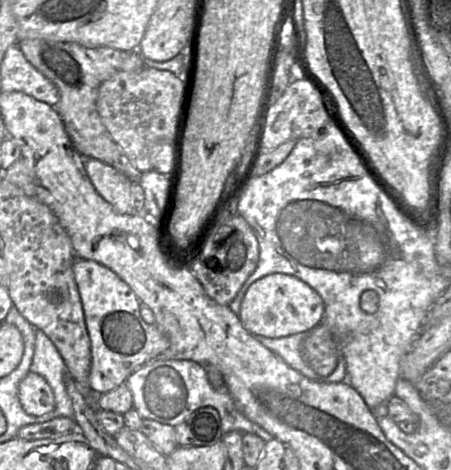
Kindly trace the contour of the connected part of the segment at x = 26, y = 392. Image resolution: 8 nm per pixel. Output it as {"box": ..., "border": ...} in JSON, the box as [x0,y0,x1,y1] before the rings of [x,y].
{"box":[18,371,55,416],"border":[[[31,371],[19,384],[18,397],[24,411],[32,416],[42,416],[55,408],[52,388],[41,375]]]}

